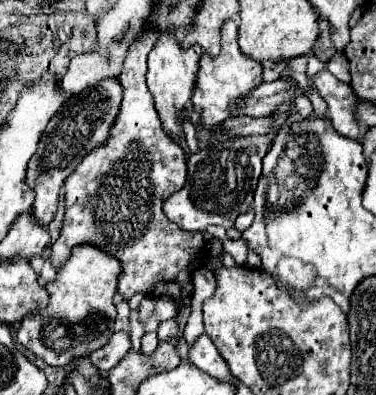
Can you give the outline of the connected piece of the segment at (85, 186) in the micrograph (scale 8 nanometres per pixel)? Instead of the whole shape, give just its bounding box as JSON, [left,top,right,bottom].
[50,32,206,332]

